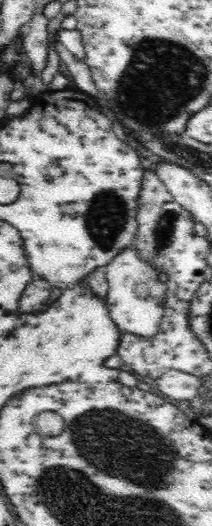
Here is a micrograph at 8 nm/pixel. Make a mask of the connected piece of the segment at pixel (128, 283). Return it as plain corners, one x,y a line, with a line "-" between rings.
129,247
120,250
102,267
106,284
106,293
102,299
103,307
111,323
114,323
118,330
150,335
156,329
161,312
163,283
160,282
158,273
142,263

